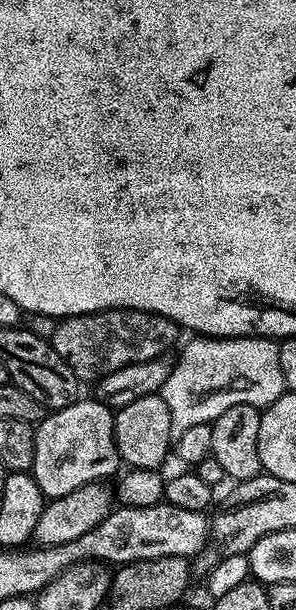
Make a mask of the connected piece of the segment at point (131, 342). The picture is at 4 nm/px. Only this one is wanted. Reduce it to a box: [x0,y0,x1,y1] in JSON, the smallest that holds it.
[52,308,178,382]

